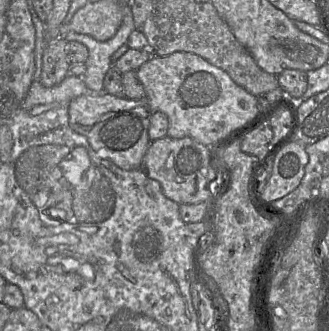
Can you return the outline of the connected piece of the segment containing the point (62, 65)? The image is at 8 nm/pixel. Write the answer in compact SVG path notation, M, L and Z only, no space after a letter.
M57 37L45 46L42 56L40 82L50 88L59 85L67 76L70 64L66 59L67 41Z

